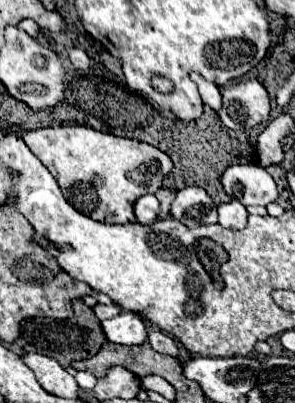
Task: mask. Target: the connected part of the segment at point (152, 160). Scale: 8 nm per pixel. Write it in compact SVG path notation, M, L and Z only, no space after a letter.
M81 125L47 127L23 133L25 145L51 171L65 199L101 223L133 223L133 203L147 193L155 193L171 171L171 159L149 143L123 139Z

